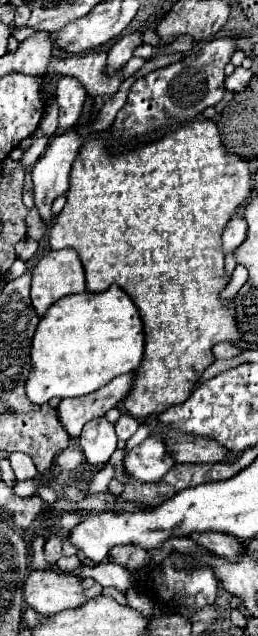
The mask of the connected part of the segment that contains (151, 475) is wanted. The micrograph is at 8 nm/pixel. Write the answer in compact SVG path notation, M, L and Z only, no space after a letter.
M157 432L157 434L151 434L147 440L143 440L137 448L133 448L125 456L123 466L125 466L125 472L137 480L157 482L175 466L175 460L173 456L169 456L167 444L161 432Z

